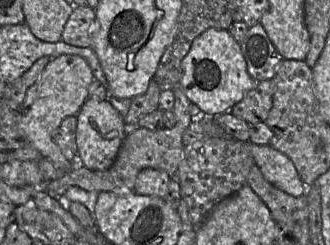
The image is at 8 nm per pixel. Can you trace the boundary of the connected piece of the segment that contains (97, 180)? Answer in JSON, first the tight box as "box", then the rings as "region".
{"box":[43,86,192,198],"region":[[[180,86],[175,87],[173,89],[173,92],[174,92],[174,97],[175,97],[175,103],[174,103],[174,108],[173,108],[172,111],[174,112],[174,114],[176,116],[176,124],[174,125],[174,127],[172,127],[171,129],[165,128],[165,129],[158,130],[158,131],[151,131],[151,130],[148,130],[148,129],[145,129],[145,128],[140,128],[139,130],[136,130],[136,131],[130,133],[129,135],[126,136],[125,140],[123,141],[121,149],[120,149],[120,151],[118,153],[118,156],[117,156],[116,160],[114,161],[113,165],[109,169],[104,170],[104,171],[93,171],[93,170],[87,169],[86,167],[84,167],[81,164],[81,162],[79,162],[79,156],[78,156],[78,161],[71,161],[71,164],[72,164],[71,169],[68,170],[67,172],[64,172],[64,174],[63,174],[62,177],[60,177],[57,180],[50,181],[46,185],[43,186],[44,191],[51,198],[61,198],[64,195],[64,193],[66,192],[66,190],[68,188],[70,188],[70,187],[73,187],[73,186],[77,186],[79,188],[82,188],[85,191],[93,191],[93,192],[97,192],[97,193],[99,193],[99,192],[108,192],[108,191],[113,191],[113,190],[130,190],[130,191],[134,191],[134,186],[135,186],[135,181],[136,181],[137,175],[139,174],[139,172],[141,170],[143,170],[145,168],[160,169],[160,170],[163,170],[163,171],[167,172],[171,178],[172,177],[176,177],[177,178],[178,168],[179,168],[180,162],[181,162],[182,157],[183,157],[183,152],[184,152],[184,145],[183,145],[183,142],[182,142],[182,136],[183,136],[183,133],[185,132],[185,130],[191,124],[191,122],[192,122],[192,116],[191,116],[191,113],[190,113],[190,104],[191,104],[191,101],[187,98],[187,96],[185,95],[185,93],[181,89],[181,87]]]}

